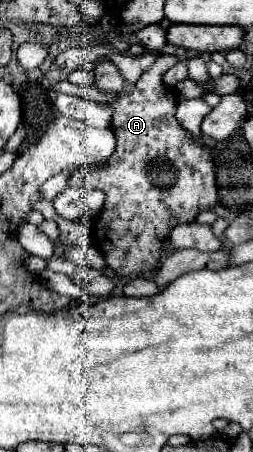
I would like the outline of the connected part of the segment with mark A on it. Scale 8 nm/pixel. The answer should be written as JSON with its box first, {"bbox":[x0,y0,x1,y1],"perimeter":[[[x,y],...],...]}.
{"bbox":[95,54,217,276],"perimeter":[[[161,54],[161,56],[157,58],[157,62],[153,64],[153,68],[149,68],[147,72],[144,72],[135,84],[127,82],[116,66],[109,60],[103,60],[103,62],[99,62],[99,64],[95,66],[95,86],[103,92],[113,91],[117,92],[119,95],[119,100],[115,100],[115,102],[109,102],[109,104],[107,104],[107,106],[111,106],[111,108],[113,108],[113,116],[115,116],[115,118],[113,118],[113,132],[115,132],[115,138],[117,138],[117,152],[109,158],[109,166],[107,166],[107,168],[97,170],[97,174],[95,174],[95,176],[97,176],[97,180],[99,180],[99,190],[105,194],[105,204],[103,204],[103,210],[101,210],[101,214],[99,214],[99,218],[101,218],[103,226],[105,226],[105,232],[103,232],[103,244],[99,244],[99,250],[103,252],[103,256],[105,256],[105,260],[107,260],[107,266],[109,266],[109,268],[113,268],[117,276],[141,276],[141,274],[147,274],[147,272],[155,270],[155,268],[157,268],[157,264],[159,264],[159,258],[161,258],[161,248],[163,248],[163,242],[169,238],[169,232],[171,232],[177,224],[193,222],[193,220],[197,218],[197,214],[199,214],[199,212],[203,212],[203,210],[211,210],[211,206],[215,206],[215,204],[217,204],[215,166],[213,166],[211,154],[209,154],[209,150],[207,150],[205,146],[195,144],[195,142],[191,140],[189,132],[187,132],[187,130],[183,130],[183,128],[179,126],[179,122],[177,122],[177,118],[175,118],[175,106],[177,106],[177,102],[175,102],[173,94],[165,88],[163,80],[161,80],[161,78],[163,78],[163,74],[165,74],[165,72],[167,72],[167,70],[169,70],[175,62],[177,62],[177,56],[171,56],[171,54]]]}

